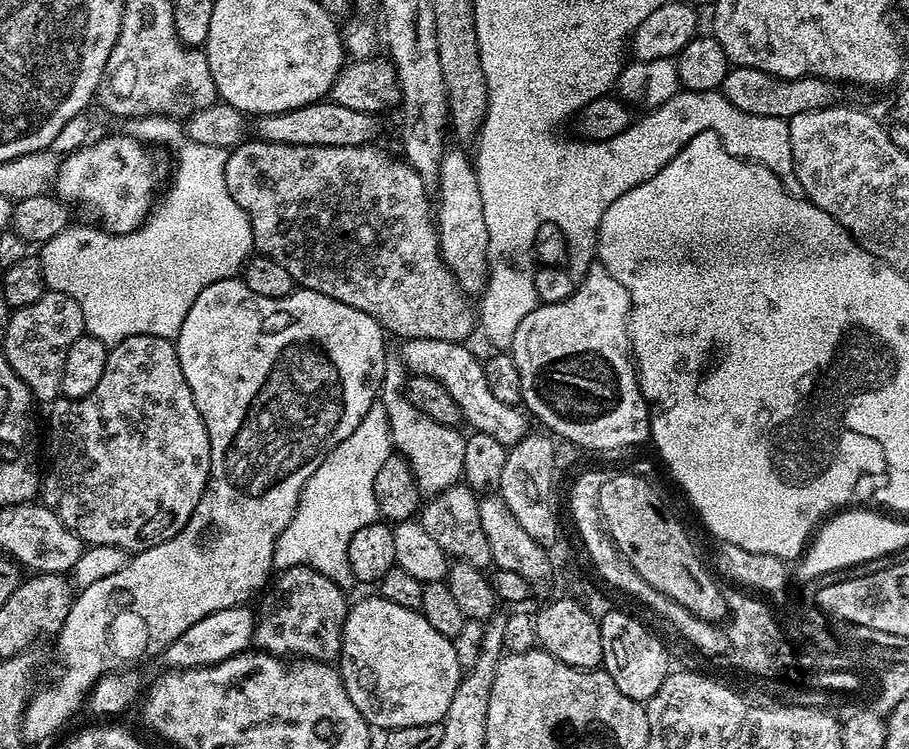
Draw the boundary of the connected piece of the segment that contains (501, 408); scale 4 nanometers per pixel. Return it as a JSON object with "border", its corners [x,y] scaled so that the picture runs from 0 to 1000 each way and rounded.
{"border":[[[455,451],[441,458],[440,475],[450,493],[450,498],[460,502],[472,502],[486,515],[491,515],[491,526],[499,531],[509,565],[516,566],[519,577],[539,579],[539,585],[548,585],[556,595],[569,593],[582,581],[582,557],[567,539],[558,539],[543,531],[539,515],[535,515],[535,499],[529,477],[523,475],[514,463],[514,458],[486,457],[475,451]]]}

